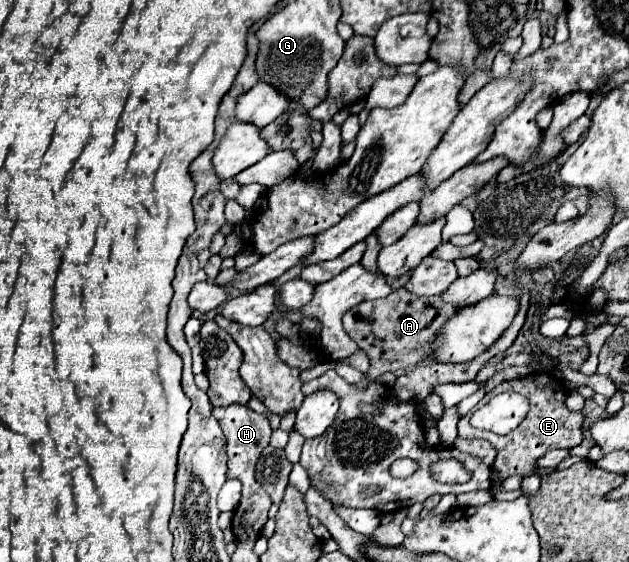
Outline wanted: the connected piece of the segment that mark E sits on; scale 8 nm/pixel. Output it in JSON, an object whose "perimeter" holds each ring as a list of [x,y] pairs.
{"perimeter":[[[534,372],[528,374],[524,378],[514,378],[510,382],[502,382],[500,384],[502,392],[518,392],[522,396],[530,398],[530,412],[524,418],[524,422],[520,424],[520,428],[516,428],[514,432],[506,434],[506,436],[498,436],[486,430],[476,430],[470,426],[470,414],[462,416],[458,422],[458,436],[462,438],[484,438],[490,440],[490,444],[498,450],[496,462],[494,462],[494,470],[500,472],[502,480],[506,480],[508,476],[520,474],[520,476],[530,476],[532,470],[536,468],[536,460],[540,456],[544,456],[546,452],[554,450],[554,448],[574,448],[582,442],[582,422],[584,422],[584,412],[572,412],[566,408],[564,400],[568,394],[568,388],[564,386],[564,382],[548,372]]]}

